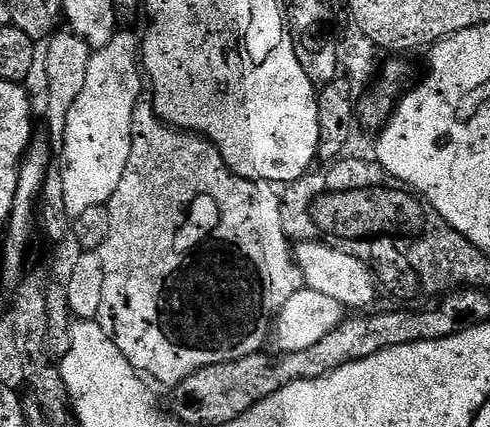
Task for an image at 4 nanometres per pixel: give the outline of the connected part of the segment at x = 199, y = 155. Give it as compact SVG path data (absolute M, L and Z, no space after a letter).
M140 101L135 106L129 165L125 165L125 177L121 177L117 193L113 193L113 197L105 205L109 235L97 250L105 273L105 285L101 289L101 309L97 321L111 337L115 347L121 349L124 357L134 365L136 371L144 376L152 375L157 382L164 383L164 388L170 389L185 381L185 377L209 365L237 361L241 357L257 355L264 350L263 342L266 339L268 342L272 334L273 320L278 315L279 308L285 305L285 301L289 301L289 297L293 297L293 293L300 291L302 286L302 275L289 248L289 240L281 229L279 199L275 197L271 199L267 191L270 190L264 189L256 180L242 179L234 171L229 170L219 150L208 139L189 131L181 131L170 123L163 122L155 112L154 102Z

